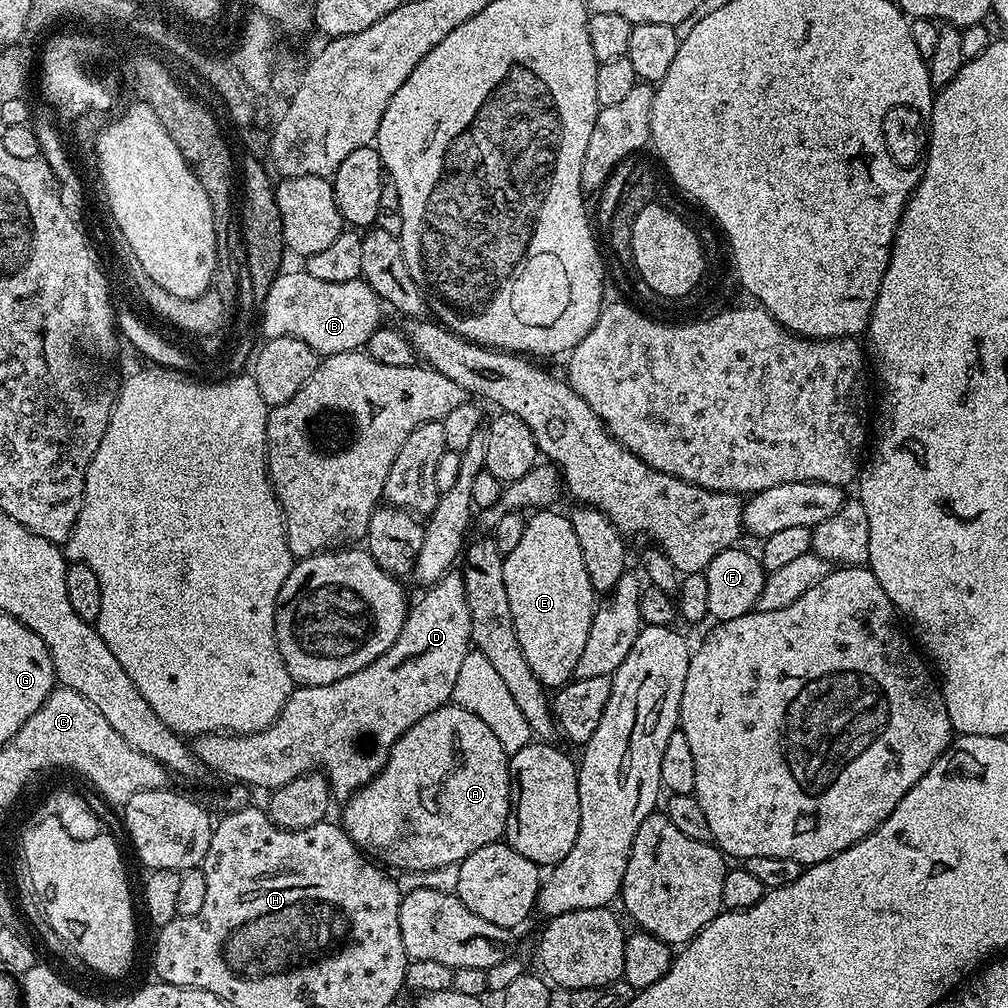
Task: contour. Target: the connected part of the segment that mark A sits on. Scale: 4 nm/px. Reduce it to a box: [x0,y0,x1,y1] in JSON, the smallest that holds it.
[342,702,512,874]

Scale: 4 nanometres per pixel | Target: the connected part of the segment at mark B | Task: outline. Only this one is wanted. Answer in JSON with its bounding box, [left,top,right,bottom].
[258,271,386,357]

